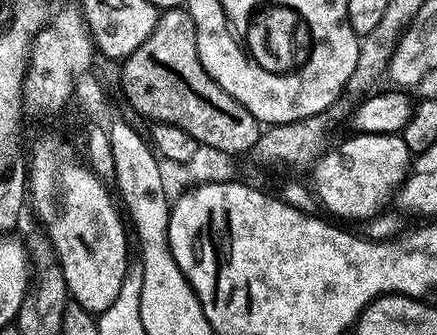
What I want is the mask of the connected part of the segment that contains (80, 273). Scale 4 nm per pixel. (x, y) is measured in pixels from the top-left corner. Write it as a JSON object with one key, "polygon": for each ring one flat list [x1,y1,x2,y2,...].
{"polygon":[[40,135,36,140,33,141,32,147,30,143,30,150,26,155,26,170,28,172,28,182,26,184,26,195,30,200,30,207,36,210,36,215,40,218,40,223,44,226,43,234,52,243,52,248,56,250,56,256,60,262,60,268,64,274,64,280,68,286,68,293,71,302,82,305,82,309,91,311,93,313,99,313,110,309,110,304,114,302,114,297,118,297,118,289,122,289,122,277,126,277,126,269,128,268,128,261,130,258,130,252,128,252,128,237,130,239,129,232,124,232,124,225,126,227,125,220,122,218,120,220,120,215,116,212,116,207,118,209,117,200,114,198,113,192,110,190,109,184,105,182,103,178,100,178,92,171,88,163,85,162,83,158,80,159,76,156,76,151,63,139,60,135]]}

